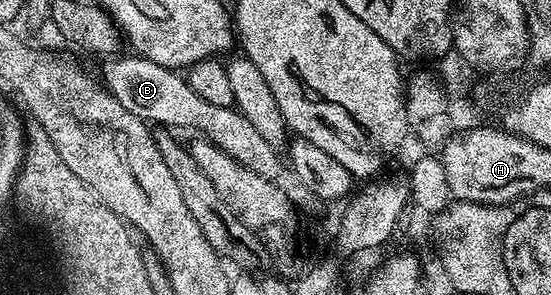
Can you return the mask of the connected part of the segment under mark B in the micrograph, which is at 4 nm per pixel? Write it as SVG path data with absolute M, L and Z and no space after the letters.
M121 53L103 60L102 82L124 108L134 113L134 117L149 125L160 123L156 125L164 129L189 127L190 130L196 131L192 133L199 133L209 143L234 157L234 161L238 161L246 169L261 170L260 151L271 152L274 146L250 125L235 106L210 105L210 101L202 101L202 97L198 97L198 93L190 89L187 78L179 70L163 67L135 53L126 55Z

